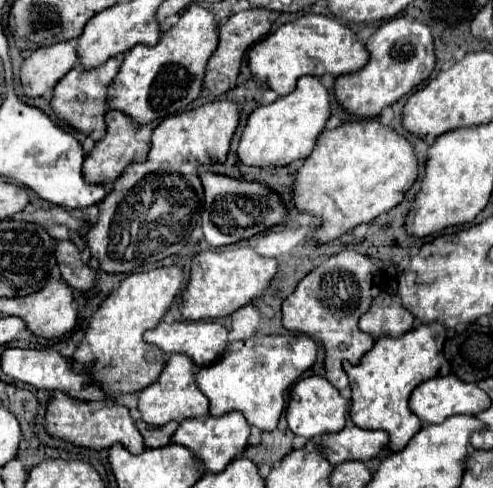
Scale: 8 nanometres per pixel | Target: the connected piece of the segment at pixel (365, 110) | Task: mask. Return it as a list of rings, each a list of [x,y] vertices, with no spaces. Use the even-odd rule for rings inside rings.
[[[396,16],[384,22],[366,42],[366,50],[370,52],[368,64],[354,74],[338,76],[334,84],[340,106],[358,118],[376,118],[382,108],[394,104],[404,94],[412,92],[420,82],[424,82],[436,64],[430,26],[406,16]]]

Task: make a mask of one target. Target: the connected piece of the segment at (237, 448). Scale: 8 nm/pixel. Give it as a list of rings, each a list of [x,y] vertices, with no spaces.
[[[228,412],[218,418],[202,416],[202,418],[190,418],[180,422],[176,434],[172,436],[172,442],[190,448],[204,462],[208,472],[222,472],[234,458],[238,458],[248,448],[248,436],[250,436],[250,426],[244,414]]]

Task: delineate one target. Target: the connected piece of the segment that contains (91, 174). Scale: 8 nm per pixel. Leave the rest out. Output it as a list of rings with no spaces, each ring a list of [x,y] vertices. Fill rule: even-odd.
[[[108,110],[108,114],[106,114],[106,126],[108,126],[106,136],[100,142],[96,142],[96,146],[86,156],[84,166],[82,166],[84,178],[88,182],[92,182],[92,184],[114,182],[132,160],[144,160],[146,154],[148,154],[148,142],[136,140],[136,132],[138,132],[140,126],[130,116],[126,116],[120,110]]]

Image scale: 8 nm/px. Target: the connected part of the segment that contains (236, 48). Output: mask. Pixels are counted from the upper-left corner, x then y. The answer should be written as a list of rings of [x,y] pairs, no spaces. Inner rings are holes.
[[[256,6],[256,8],[250,8],[246,12],[238,12],[238,14],[232,14],[228,18],[228,22],[224,26],[220,26],[220,40],[218,40],[218,48],[216,52],[212,54],[212,58],[208,60],[208,70],[206,70],[206,78],[204,78],[204,84],[208,86],[208,90],[214,94],[214,96],[220,96],[222,92],[226,92],[228,88],[234,88],[236,86],[236,78],[238,78],[238,72],[240,72],[240,64],[242,64],[242,58],[246,54],[246,50],[258,42],[260,38],[264,38],[268,32],[270,32],[270,26],[272,26],[272,20],[270,20],[270,10],[268,8],[262,8],[262,6]]]

